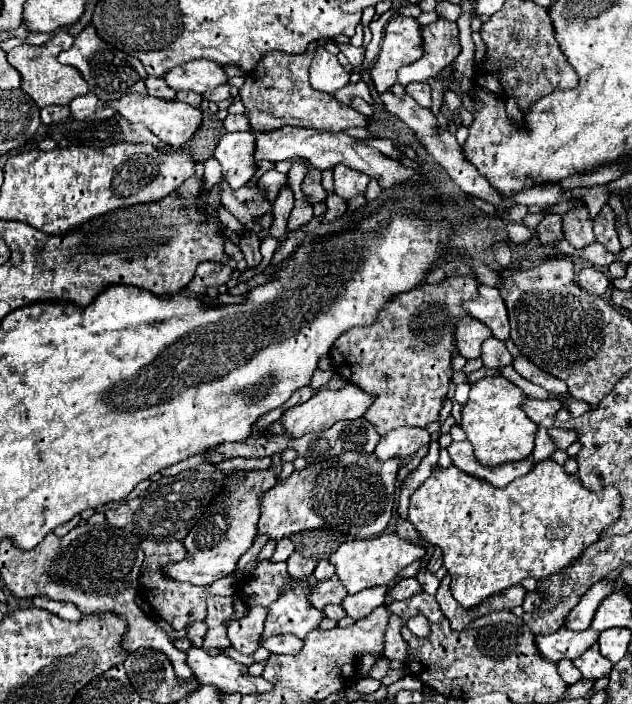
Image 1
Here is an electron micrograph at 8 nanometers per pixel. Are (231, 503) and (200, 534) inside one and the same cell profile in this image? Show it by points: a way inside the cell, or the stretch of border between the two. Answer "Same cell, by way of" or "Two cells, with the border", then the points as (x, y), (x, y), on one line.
Same cell, by way of (208, 515)

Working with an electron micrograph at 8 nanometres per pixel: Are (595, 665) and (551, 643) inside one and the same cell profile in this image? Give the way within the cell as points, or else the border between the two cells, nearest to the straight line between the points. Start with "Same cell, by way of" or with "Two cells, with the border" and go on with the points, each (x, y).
Two cells, with the border (573, 661), (586, 652), (590, 646), (598, 643)

